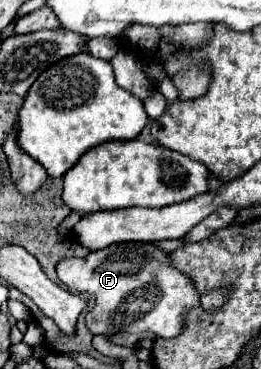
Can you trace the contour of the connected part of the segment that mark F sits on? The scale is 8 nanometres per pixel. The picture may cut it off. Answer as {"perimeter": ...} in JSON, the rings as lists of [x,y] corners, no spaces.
{"perimeter":[[[121,242],[97,252],[89,252],[85,258],[65,258],[57,264],[55,270],[57,278],[71,292],[85,292],[91,298],[91,310],[87,312],[85,322],[93,334],[101,336],[151,332],[159,338],[173,338],[183,328],[181,322],[185,308],[199,304],[199,294],[193,288],[195,284],[187,276],[177,272],[177,268],[169,264],[169,256],[151,242]]]}

